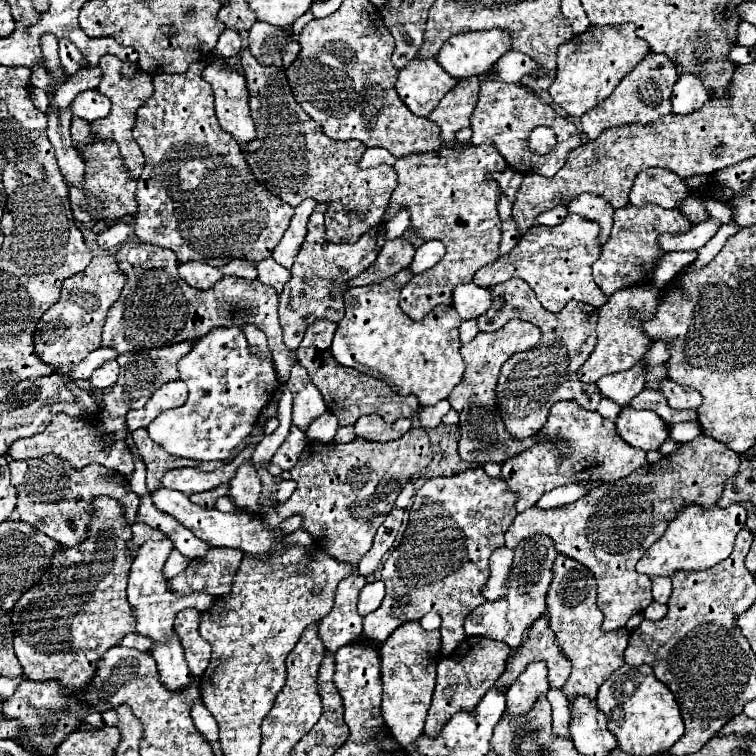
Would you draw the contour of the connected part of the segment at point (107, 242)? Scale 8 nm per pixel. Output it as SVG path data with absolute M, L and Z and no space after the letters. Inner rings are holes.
M118 219L118 221L114 221L106 231L102 231L102 233L98 235L98 245L100 245L102 249L118 247L120 243L126 241L128 233L130 233L130 225L128 225L124 219Z

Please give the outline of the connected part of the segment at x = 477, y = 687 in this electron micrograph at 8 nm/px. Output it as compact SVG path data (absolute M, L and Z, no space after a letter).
M478 635L478 637L466 637L450 657L442 657L436 667L438 671L436 687L432 695L432 705L428 709L424 733L436 735L444 719L452 717L456 711L472 711L472 707L476 707L476 703L486 695L492 683L496 683L498 677L504 673L510 653L512 653L512 647Z

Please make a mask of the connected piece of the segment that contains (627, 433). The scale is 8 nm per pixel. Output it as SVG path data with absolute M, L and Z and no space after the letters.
M624 407L616 419L618 435L632 447L650 451L660 449L668 439L668 425L654 411L638 411Z

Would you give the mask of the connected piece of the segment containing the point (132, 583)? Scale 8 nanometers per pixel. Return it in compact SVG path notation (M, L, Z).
M168 537L161 540L150 540L144 543L138 551L136 557L132 561L132 569L130 569L130 579L128 579L128 599L132 601L132 609L136 611L136 631L140 635L150 637L156 643L154 649L154 659L158 663L158 671L160 671L160 679L164 683L164 687L170 687L170 691L176 691L180 687L186 687L192 681L192 673L187 663L184 663L184 649L182 643L174 631L174 617L178 611L186 609L186 607L194 607L200 611L208 611L208 607L212 607L214 597L210 593L204 591L194 591L194 593L186 593L186 595L176 595L176 591L170 589L168 579L164 579L164 563L168 558L170 551L174 548L174 544Z

